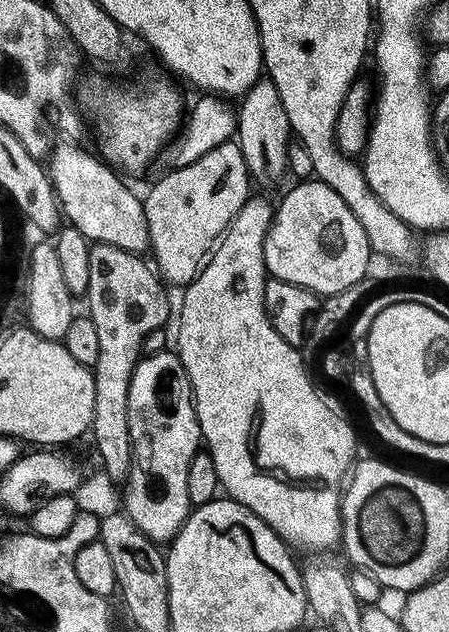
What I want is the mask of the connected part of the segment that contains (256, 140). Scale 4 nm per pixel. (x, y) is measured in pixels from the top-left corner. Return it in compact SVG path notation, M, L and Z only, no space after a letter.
M267 76L258 78L255 85L240 99L241 110L236 111L237 129L235 131L235 141L241 147L243 160L249 169L250 179L261 186L273 186L285 174L285 165L289 162L289 138L291 142L291 131L287 112L283 112L283 100L279 100L279 92L275 89L275 84Z

